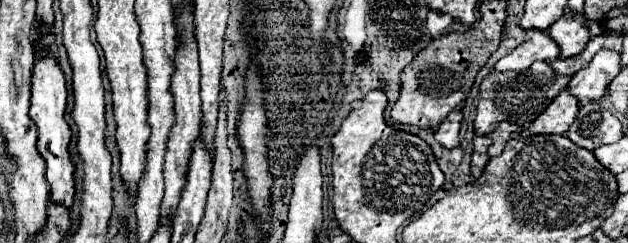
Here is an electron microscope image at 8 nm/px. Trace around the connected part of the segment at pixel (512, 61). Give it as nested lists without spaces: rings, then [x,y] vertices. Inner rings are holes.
[[[533,32],[533,38],[529,38],[527,42],[519,44],[511,54],[503,56],[497,64],[495,70],[499,72],[509,72],[509,70],[523,70],[529,68],[535,60],[555,60],[559,56],[559,48],[557,44],[551,40],[551,36],[547,32]]]

